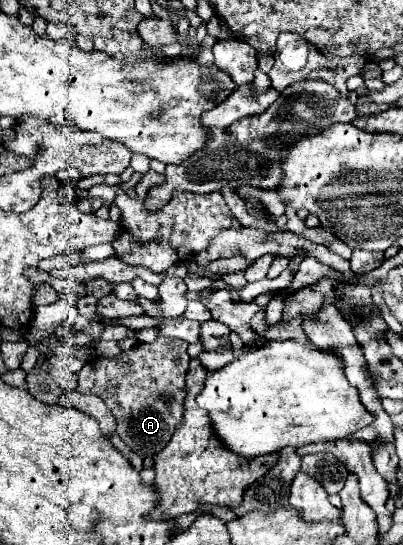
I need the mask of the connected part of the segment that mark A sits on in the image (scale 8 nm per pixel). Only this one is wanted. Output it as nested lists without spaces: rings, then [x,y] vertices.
[[[162,336],[154,344],[138,342],[126,350],[122,360],[118,360],[118,370],[114,370],[114,362],[110,368],[90,362],[78,374],[78,392],[100,396],[116,418],[116,434],[128,444],[132,452],[144,458],[156,456],[162,448],[166,448],[176,426],[184,418],[184,376],[190,362],[188,345],[183,340]]]

